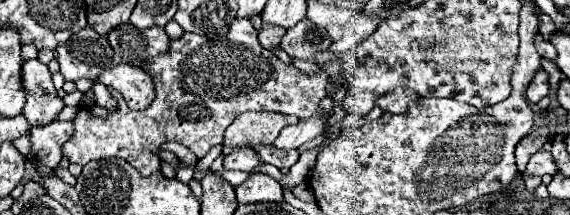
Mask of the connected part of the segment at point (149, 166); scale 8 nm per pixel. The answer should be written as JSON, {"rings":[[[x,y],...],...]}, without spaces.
{"rings":[[[235,18],[231,22],[231,28],[227,36],[221,38],[207,38],[191,32],[183,32],[181,38],[175,38],[169,42],[169,50],[155,56],[155,60],[147,60],[147,64],[141,66],[155,84],[155,100],[149,108],[145,110],[131,110],[123,96],[115,92],[113,88],[109,90],[113,98],[117,98],[119,106],[117,112],[109,112],[101,106],[83,106],[73,120],[75,124],[75,134],[65,142],[63,146],[63,156],[67,156],[71,162],[85,166],[91,160],[101,160],[109,156],[117,156],[127,160],[133,168],[137,168],[143,176],[149,176],[159,170],[159,146],[163,142],[181,142],[189,150],[195,152],[197,158],[203,158],[215,144],[223,142],[223,132],[225,128],[241,114],[247,110],[269,110],[269,112],[281,112],[281,114],[293,114],[297,118],[309,118],[311,112],[317,110],[319,102],[327,96],[325,86],[327,86],[327,72],[323,68],[309,76],[301,70],[297,70],[293,64],[281,62],[271,50],[263,48],[257,40],[257,30],[251,26],[249,20]]]}

